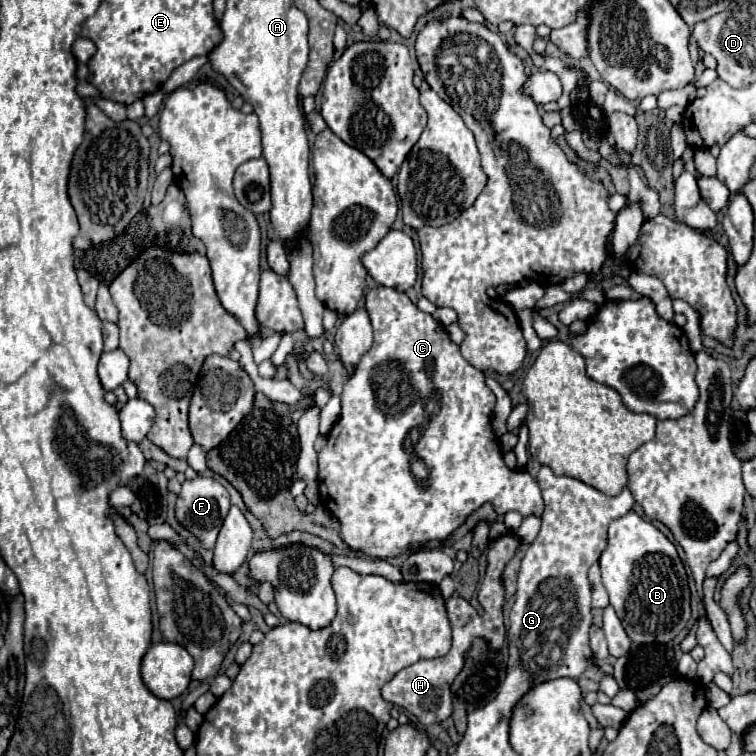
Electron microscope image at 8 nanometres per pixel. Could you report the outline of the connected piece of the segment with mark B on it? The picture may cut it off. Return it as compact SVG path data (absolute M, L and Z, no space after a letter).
M629 511L625 517L611 521L609 545L603 551L599 563L601 563L603 585L609 593L609 605L615 609L617 617L623 623L625 633L635 645L669 643L687 627L691 619L691 605L689 605L689 587L687 587L685 567L677 555L675 545L651 521L645 521L635 511Z

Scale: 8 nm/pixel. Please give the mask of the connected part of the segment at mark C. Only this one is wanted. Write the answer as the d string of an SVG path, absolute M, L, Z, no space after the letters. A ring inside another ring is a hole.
M375 287L365 297L365 309L367 309L369 319L371 319L373 329L375 329L375 341L373 341L371 349L357 363L353 377L343 387L343 393L341 393L341 403L343 403L341 417L333 425L333 429L329 431L327 447L323 451L319 451L321 503L337 517L337 521L341 525L341 539L345 541L345 545L349 549L353 549L353 551L361 551L363 555L375 557L375 559L397 557L397 555L401 555L405 551L421 549L427 541L449 537L485 501L489 501L495 507L497 515L505 515L509 511L517 511L523 517L529 517L529 515L537 515L539 517L543 513L545 505L543 505L543 497L541 497L537 481L527 471L513 471L513 469L509 469L505 465L505 461L503 461L503 453L499 449L499 441L497 441L497 437L495 437L495 433L491 429L491 413L493 413L493 407L495 407L495 395L485 385L485 375L479 369L475 369L473 365L469 365L461 357L459 347L447 337L445 329L441 325L437 325L431 315L419 311L417 305L413 305L411 299L405 293L399 293L399 291L391 289L391 287ZM389 377L393 381L401 377L401 381L397 383L397 389L387 389ZM425 393L435 393L435 409L433 409L433 403L429 407L427 407L427 401L423 403L421 395L425 395Z

